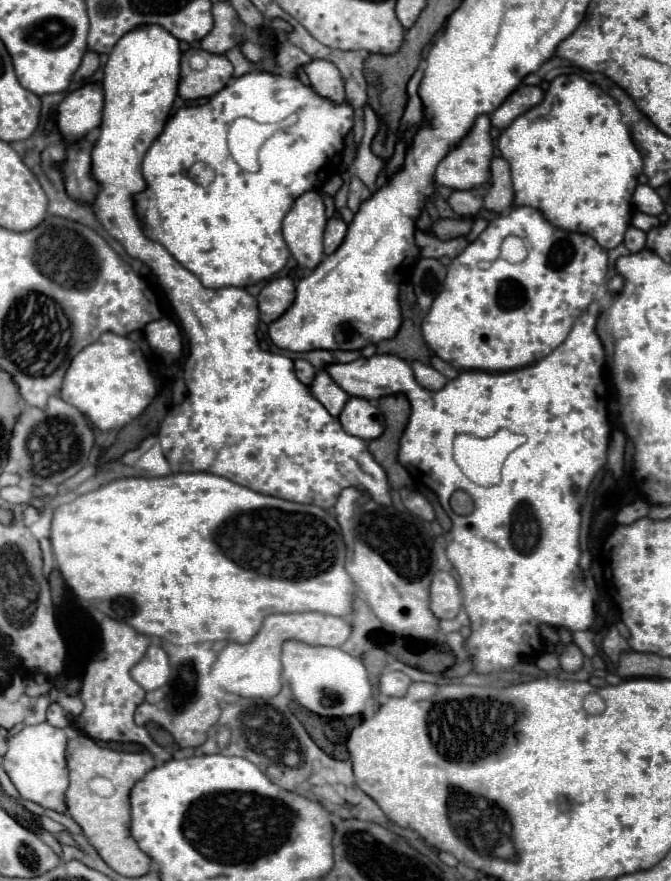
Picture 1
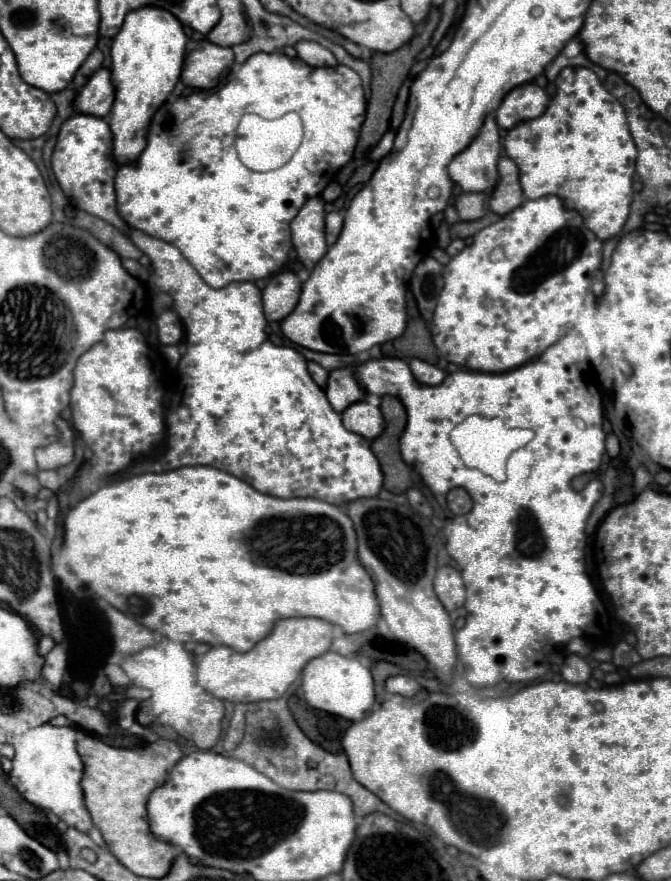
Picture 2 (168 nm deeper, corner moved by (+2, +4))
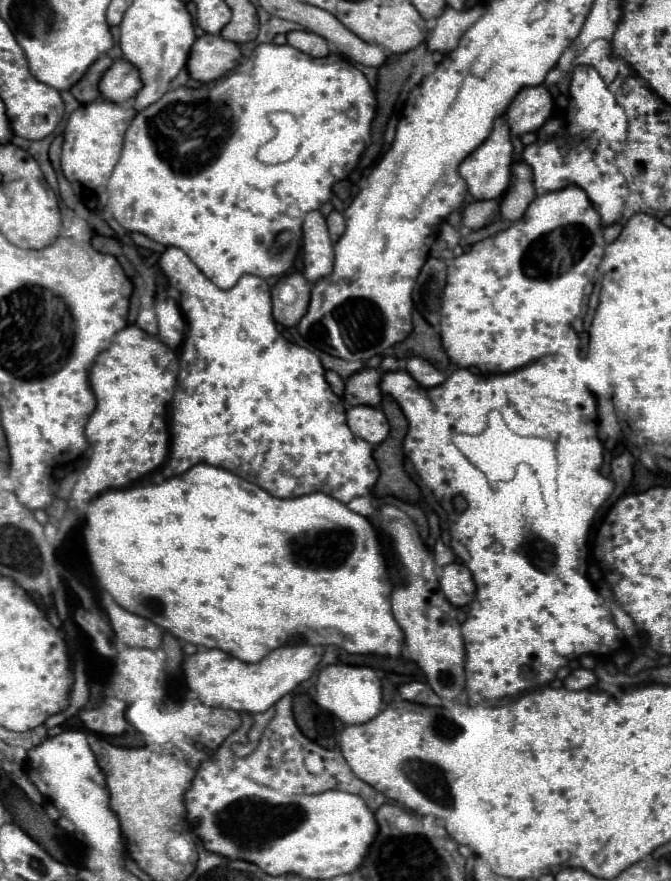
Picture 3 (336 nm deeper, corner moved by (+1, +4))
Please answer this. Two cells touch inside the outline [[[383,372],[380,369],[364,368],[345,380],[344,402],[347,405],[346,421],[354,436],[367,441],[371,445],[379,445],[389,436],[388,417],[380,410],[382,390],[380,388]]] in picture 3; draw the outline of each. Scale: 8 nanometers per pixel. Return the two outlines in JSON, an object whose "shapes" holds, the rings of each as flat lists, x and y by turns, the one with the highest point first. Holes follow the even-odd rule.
{"shapes":[[[364,368,345,380,343,400,347,407,369,405,380,408,383,396,380,388,382,374,380,369]],[[369,405,347,407,346,421,354,436,371,445,379,445,389,436,390,425,383,410]]]}

